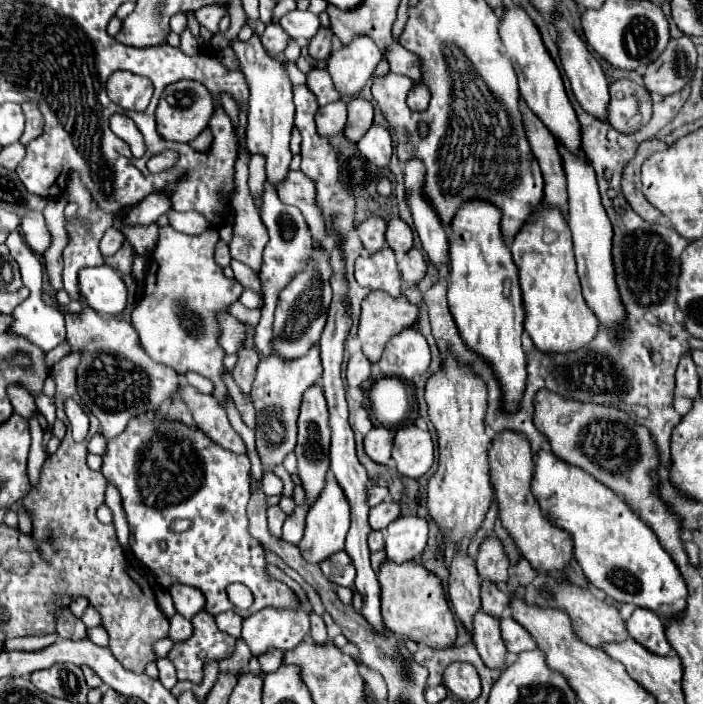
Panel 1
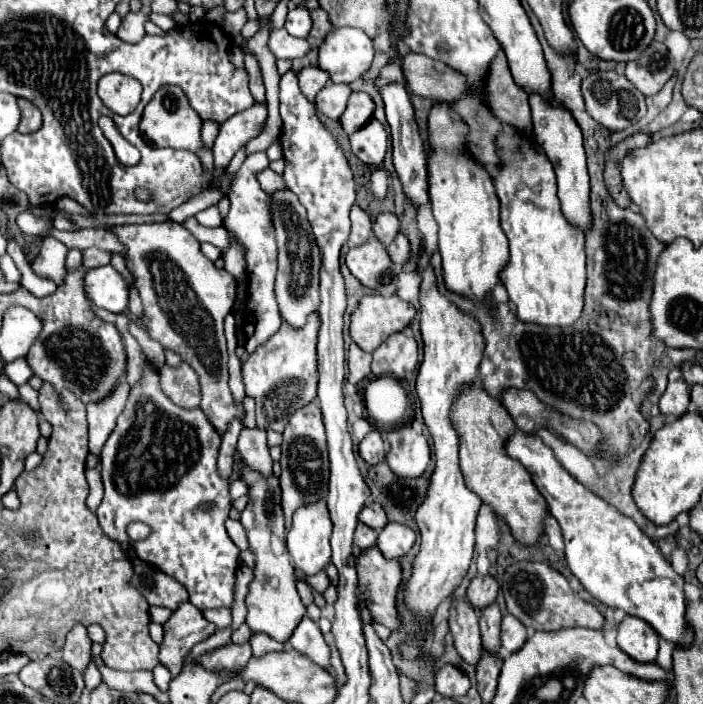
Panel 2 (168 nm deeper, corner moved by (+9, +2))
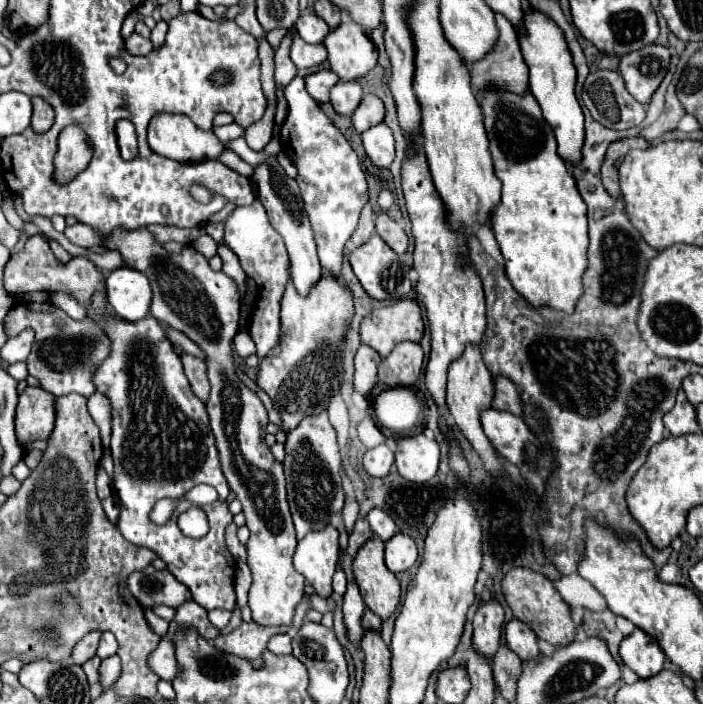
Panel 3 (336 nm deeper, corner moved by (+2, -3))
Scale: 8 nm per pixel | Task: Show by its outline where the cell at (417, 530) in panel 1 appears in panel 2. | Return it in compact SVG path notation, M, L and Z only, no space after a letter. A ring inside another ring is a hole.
M388 522L380 530L376 546L380 548L380 552L386 558L400 558L400 556L404 556L412 548L414 540L416 540L416 534L414 534L412 528L408 528L406 524Z

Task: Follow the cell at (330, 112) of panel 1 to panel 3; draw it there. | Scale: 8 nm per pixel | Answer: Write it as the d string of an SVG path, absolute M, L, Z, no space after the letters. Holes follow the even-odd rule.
M339 81L331 89L331 103L333 103L335 111L341 115L351 115L357 109L357 105L361 103L361 99L363 99L363 91L357 81L351 81L351 83Z

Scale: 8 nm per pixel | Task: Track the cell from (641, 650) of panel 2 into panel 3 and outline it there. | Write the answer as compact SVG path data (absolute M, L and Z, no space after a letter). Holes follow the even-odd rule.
M635 629L629 637L621 641L619 655L623 663L635 671L641 679L653 677L663 669L665 655L661 653L661 647L649 639L649 635L641 629Z

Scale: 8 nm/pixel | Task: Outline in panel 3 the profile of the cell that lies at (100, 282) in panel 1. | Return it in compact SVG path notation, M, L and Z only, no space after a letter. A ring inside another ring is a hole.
M119 267L107 275L105 283L109 305L119 317L139 321L149 313L153 293L145 273L133 267Z

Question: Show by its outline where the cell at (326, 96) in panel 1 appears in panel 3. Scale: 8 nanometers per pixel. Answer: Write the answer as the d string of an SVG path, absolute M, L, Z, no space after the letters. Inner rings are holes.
M325 69L315 71L315 73L305 77L307 91L309 91L309 95L313 95L313 99L317 103L327 103L329 101L329 91L337 81L339 81L339 77L333 71L325 71Z

